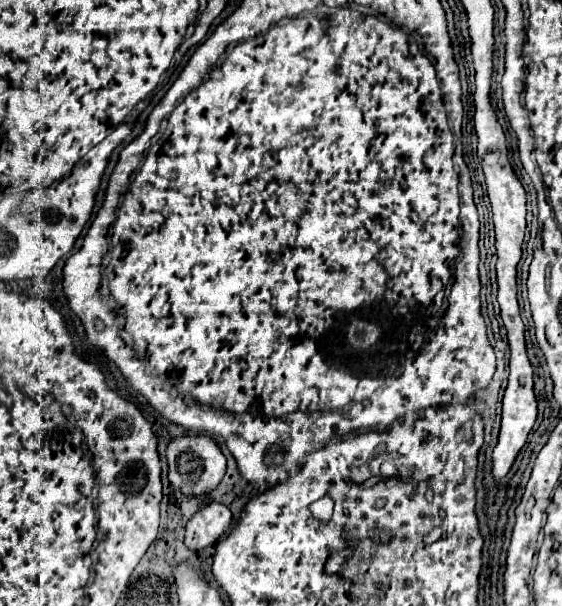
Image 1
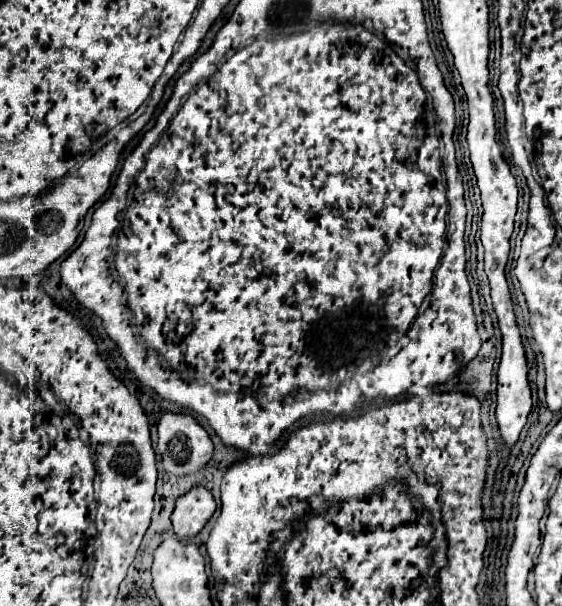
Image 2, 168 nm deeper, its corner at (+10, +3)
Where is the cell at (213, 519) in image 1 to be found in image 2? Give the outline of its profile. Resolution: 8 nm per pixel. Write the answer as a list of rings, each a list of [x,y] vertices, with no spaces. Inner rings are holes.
[[[192,487],[188,493],[176,499],[172,513],[174,533],[180,539],[188,539],[200,533],[206,521],[214,515],[216,501],[206,487]]]

